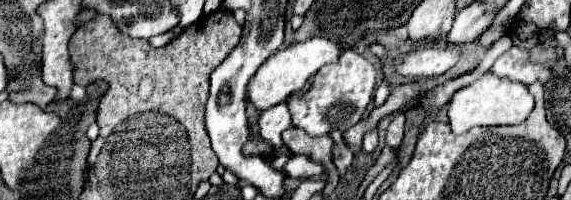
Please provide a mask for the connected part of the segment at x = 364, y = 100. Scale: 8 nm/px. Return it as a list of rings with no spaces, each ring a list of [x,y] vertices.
[[[355,50],[343,52],[339,62],[323,66],[315,76],[311,76],[311,80],[307,80],[299,92],[293,92],[287,98],[293,126],[305,130],[313,138],[329,134],[335,128],[345,132],[347,128],[355,126],[373,98],[375,76],[377,70],[369,60],[365,60]]]

